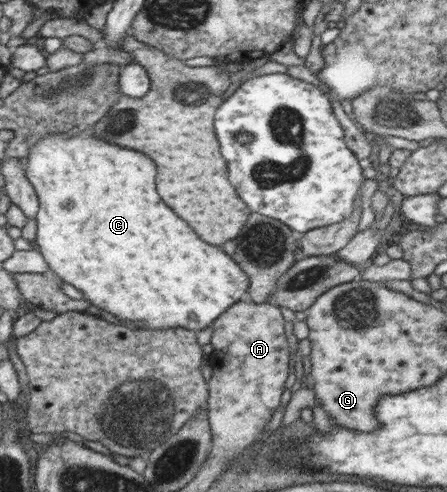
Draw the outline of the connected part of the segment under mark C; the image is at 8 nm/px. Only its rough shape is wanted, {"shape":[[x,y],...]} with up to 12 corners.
{"shape":[[88,129],[23,170],[49,273],[132,328],[199,332],[248,274]]}

